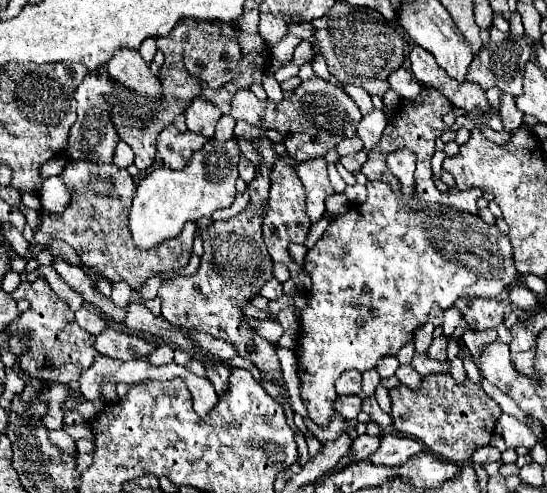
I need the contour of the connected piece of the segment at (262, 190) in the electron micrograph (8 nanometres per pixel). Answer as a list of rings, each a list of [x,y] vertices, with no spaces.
[[[263,136],[251,142],[255,152],[261,156],[259,176],[247,186],[251,194],[249,206],[227,222],[213,222],[209,228],[201,230],[205,252],[201,256],[201,266],[191,276],[175,276],[159,288],[161,314],[177,326],[187,326],[189,330],[205,332],[213,338],[223,338],[233,342],[239,356],[249,358],[259,370],[265,372],[269,380],[281,380],[281,366],[277,358],[277,348],[271,340],[259,336],[243,314],[245,306],[251,304],[267,280],[273,278],[273,260],[267,256],[267,246],[261,234],[261,222],[267,208],[267,190],[271,188],[271,172],[279,158],[275,144]]]

